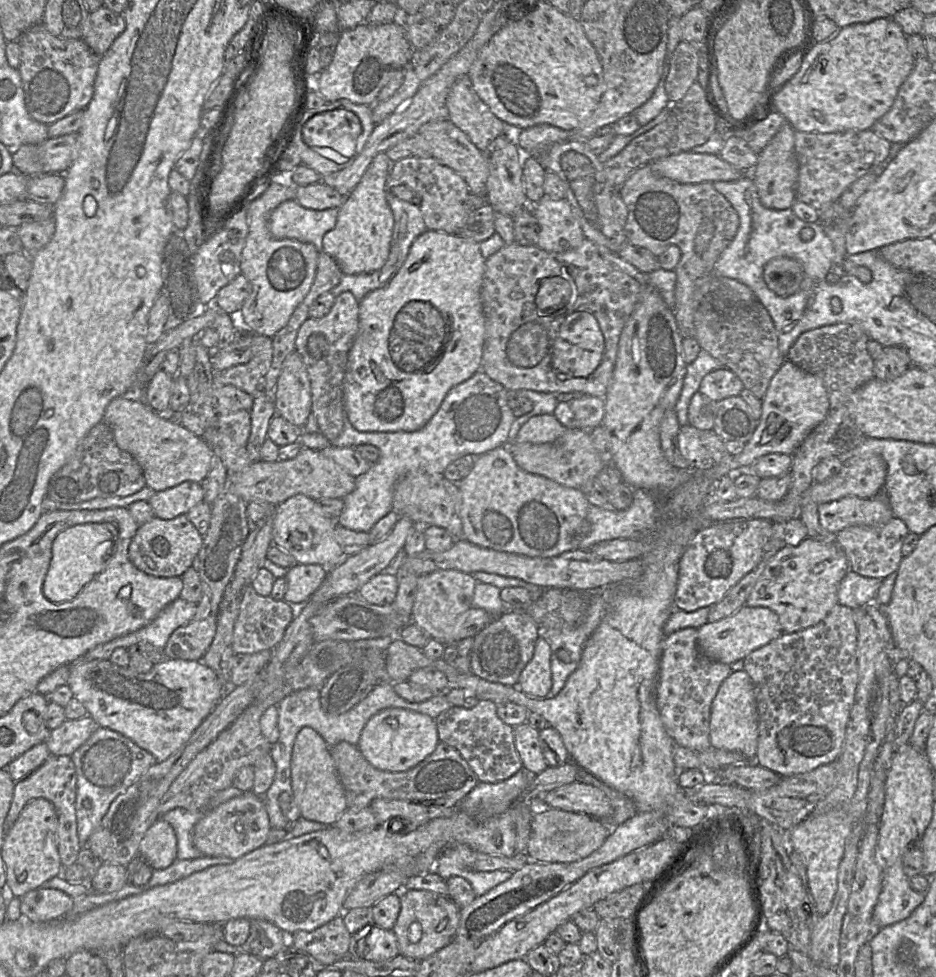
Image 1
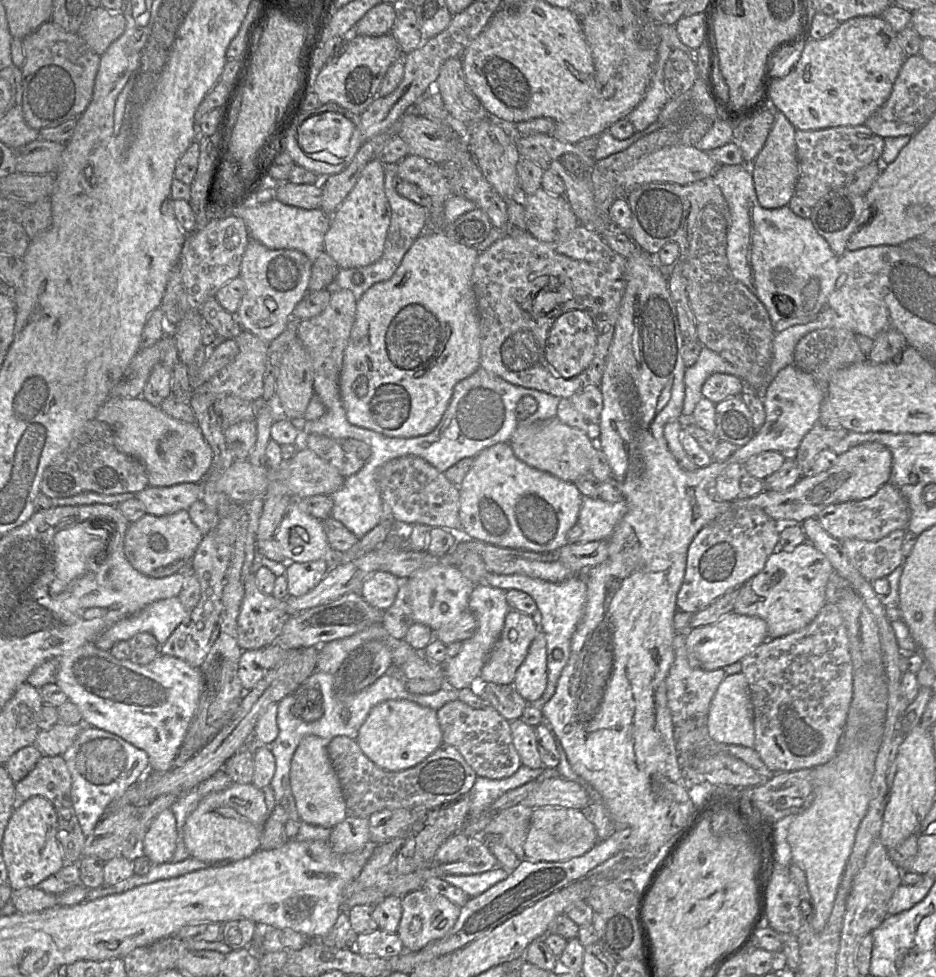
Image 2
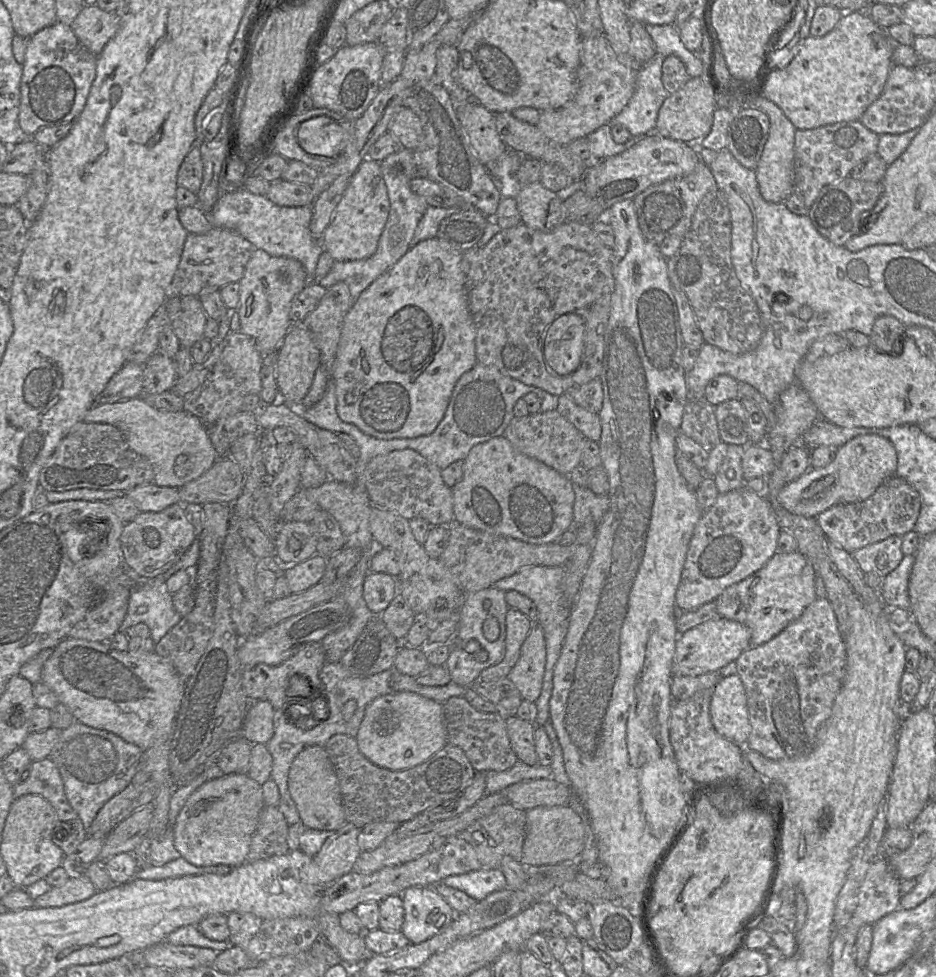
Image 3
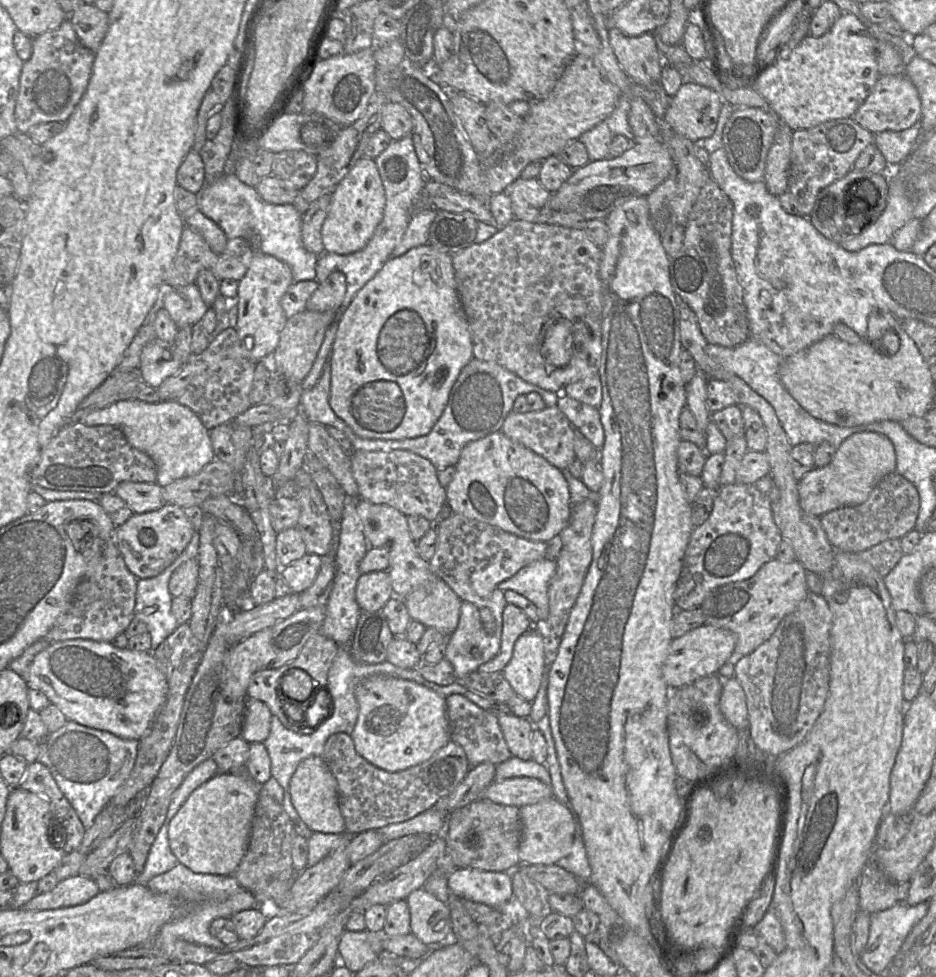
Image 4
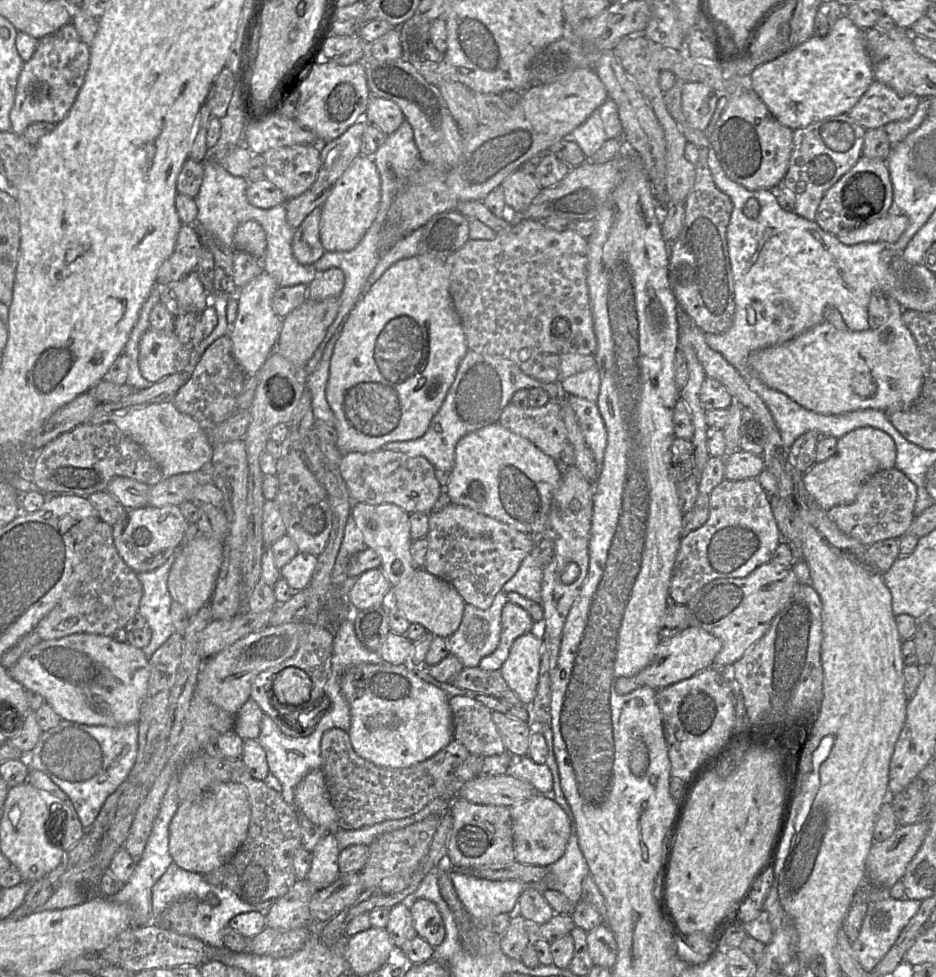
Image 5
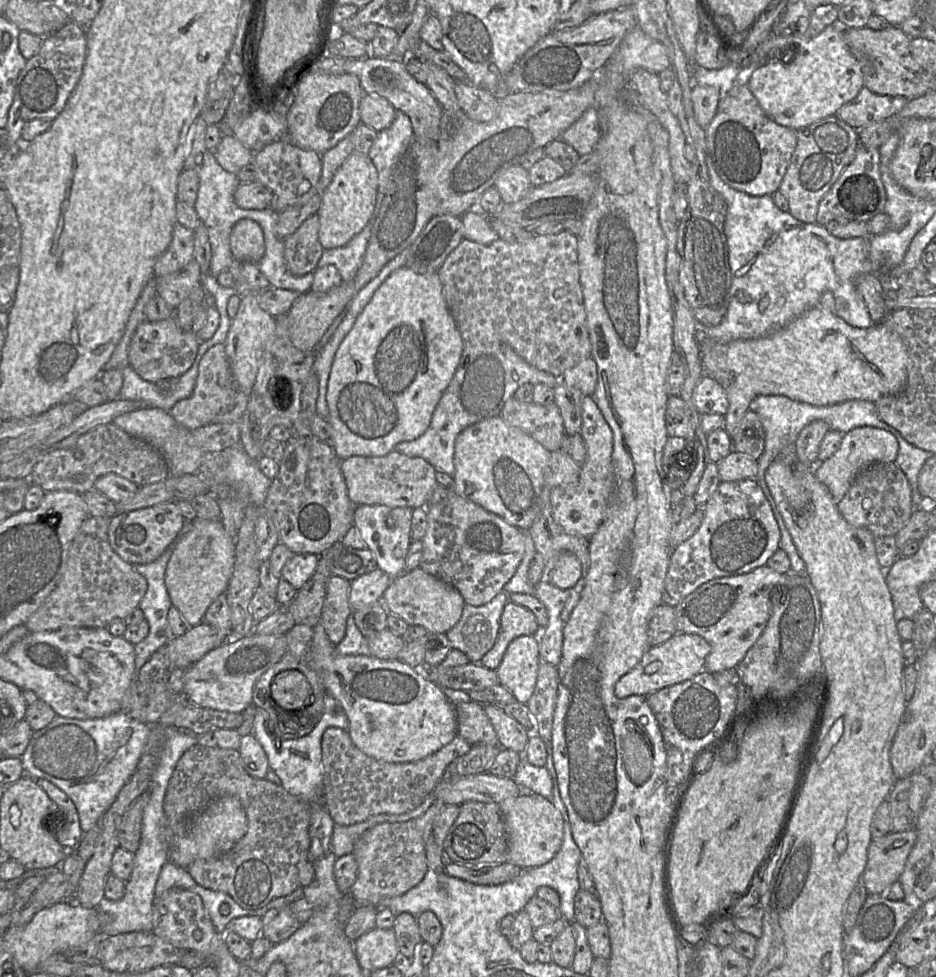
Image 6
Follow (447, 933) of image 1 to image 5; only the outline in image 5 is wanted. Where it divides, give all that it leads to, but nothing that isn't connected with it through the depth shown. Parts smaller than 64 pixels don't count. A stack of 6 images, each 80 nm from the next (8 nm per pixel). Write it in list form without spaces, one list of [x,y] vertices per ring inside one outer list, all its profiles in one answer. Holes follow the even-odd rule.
[[[417,899],[409,911],[417,936],[427,941],[432,947],[441,944],[445,937],[445,927],[436,905],[426,899]]]

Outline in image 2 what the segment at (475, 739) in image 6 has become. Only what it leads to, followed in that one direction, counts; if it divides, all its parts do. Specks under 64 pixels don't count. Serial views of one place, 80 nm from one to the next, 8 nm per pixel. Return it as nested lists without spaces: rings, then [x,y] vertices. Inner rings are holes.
[[[456,699],[437,711],[437,719],[442,732],[442,741],[456,747],[477,776],[503,779],[514,774],[522,765],[513,745],[509,721],[492,706],[473,709]]]

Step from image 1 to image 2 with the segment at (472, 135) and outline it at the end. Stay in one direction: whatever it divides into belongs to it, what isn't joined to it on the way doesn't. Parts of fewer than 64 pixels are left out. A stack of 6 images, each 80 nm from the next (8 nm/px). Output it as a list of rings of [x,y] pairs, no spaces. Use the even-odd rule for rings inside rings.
[[[461,57],[448,59],[435,82],[450,116],[467,126],[490,116],[466,83]]]

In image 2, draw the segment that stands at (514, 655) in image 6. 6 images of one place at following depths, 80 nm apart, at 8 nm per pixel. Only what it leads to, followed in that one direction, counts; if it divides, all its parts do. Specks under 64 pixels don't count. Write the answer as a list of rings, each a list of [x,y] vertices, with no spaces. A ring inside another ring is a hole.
[[[541,629],[517,669],[513,685],[527,703],[535,703],[542,697],[547,686],[547,643]]]

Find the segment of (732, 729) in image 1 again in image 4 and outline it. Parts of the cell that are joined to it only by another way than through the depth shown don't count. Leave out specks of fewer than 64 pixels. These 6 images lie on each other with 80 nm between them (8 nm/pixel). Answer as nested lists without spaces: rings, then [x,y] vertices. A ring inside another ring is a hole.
[[[735,677],[724,682],[719,708],[724,718],[738,731],[748,730],[749,715],[746,695]]]

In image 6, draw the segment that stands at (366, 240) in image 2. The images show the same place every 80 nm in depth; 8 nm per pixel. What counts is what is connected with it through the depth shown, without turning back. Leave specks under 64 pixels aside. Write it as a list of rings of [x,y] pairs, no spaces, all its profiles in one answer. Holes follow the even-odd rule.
[[[353,151],[336,171],[317,211],[318,239],[323,249],[344,246],[362,231],[374,212],[377,188],[378,171],[371,158],[365,153]]]

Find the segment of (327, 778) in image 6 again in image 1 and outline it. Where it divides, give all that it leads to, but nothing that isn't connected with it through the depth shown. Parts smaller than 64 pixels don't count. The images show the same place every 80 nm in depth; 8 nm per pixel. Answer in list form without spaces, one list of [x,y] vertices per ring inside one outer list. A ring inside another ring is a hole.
[[[345,741],[330,747],[330,754],[345,790],[347,807],[353,810],[369,807],[377,798],[417,803],[444,798],[459,804],[478,783],[477,776],[459,751],[442,741],[439,741],[435,750],[418,765],[403,772],[388,772],[373,767],[358,746]]]

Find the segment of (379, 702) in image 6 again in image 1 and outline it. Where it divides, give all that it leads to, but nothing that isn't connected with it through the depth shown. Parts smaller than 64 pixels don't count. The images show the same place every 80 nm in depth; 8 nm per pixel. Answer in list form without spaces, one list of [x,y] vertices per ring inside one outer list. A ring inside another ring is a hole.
[[[387,708],[372,716],[364,726],[358,748],[375,768],[403,772],[418,765],[439,743],[436,720],[428,715],[402,708]]]

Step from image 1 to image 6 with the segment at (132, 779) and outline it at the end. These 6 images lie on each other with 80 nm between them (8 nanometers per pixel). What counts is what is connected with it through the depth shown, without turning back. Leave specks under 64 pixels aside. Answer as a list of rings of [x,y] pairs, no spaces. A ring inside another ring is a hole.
[[[123,712],[114,713],[102,718],[75,719],[56,714],[45,728],[33,731],[29,744],[20,757],[24,776],[34,780],[46,779],[65,792],[73,801],[84,833],[98,823],[103,814],[114,803],[122,787],[128,782],[144,753],[152,730],[160,726],[150,726],[135,720]]]

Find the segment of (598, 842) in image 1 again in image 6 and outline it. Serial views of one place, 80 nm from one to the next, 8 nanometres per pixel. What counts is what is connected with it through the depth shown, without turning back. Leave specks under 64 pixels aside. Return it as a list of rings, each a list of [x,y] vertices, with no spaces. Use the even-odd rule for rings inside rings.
[[[535,793],[520,794],[504,800],[499,806],[508,834],[508,862],[522,869],[531,869],[554,858],[563,841],[563,816],[549,799]]]

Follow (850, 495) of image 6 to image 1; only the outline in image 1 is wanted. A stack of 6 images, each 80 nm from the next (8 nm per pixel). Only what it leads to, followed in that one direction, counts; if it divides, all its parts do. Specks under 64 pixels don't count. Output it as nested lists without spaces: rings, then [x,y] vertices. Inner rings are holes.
[[[882,489],[880,493],[868,499],[846,496],[819,504],[818,516],[822,528],[836,535],[850,526],[883,526],[894,517],[894,514]]]

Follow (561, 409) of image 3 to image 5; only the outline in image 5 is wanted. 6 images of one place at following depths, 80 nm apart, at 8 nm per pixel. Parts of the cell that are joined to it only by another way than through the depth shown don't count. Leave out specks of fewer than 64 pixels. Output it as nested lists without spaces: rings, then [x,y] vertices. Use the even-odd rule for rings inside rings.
[[[577,396],[565,398],[576,414],[585,444],[592,451],[598,466],[599,476],[607,446],[607,430],[597,403]]]

